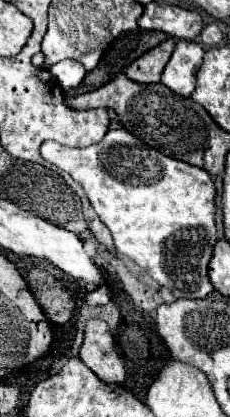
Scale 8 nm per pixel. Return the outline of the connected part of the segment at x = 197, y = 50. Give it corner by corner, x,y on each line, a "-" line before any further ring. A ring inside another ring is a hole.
179,40
161,74
161,84
181,96
191,96
195,90
195,74
203,60
203,48
191,40

